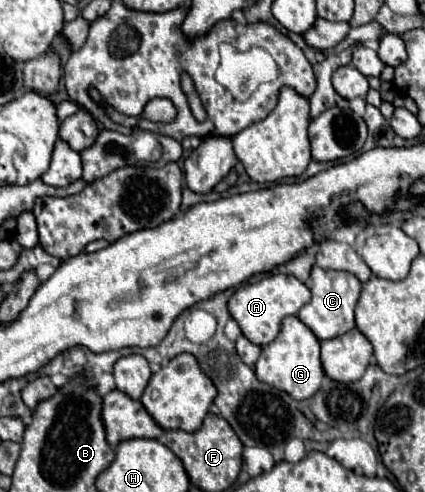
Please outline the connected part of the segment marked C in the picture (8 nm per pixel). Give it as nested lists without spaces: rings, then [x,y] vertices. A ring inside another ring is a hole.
[[[318,265],[312,267],[310,277],[312,277],[312,287],[310,287],[312,301],[300,309],[300,313],[298,313],[300,321],[304,325],[308,325],[320,341],[340,337],[340,335],[348,333],[350,329],[354,329],[356,327],[354,307],[358,303],[360,289],[362,289],[362,283],[358,281],[358,277],[348,271],[328,271]]]

